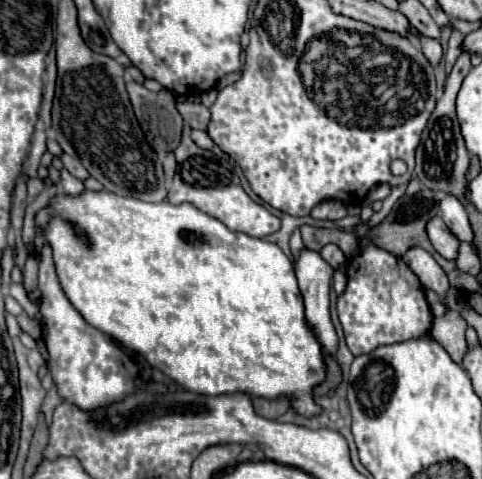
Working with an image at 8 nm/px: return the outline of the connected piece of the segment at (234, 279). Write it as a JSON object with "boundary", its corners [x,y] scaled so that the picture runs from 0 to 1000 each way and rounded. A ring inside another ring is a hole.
{"boundary":[[[172,397],[164,409],[143,409],[135,401],[122,401],[102,418],[102,430],[110,447],[89,480],[89,497],[110,522],[110,547],[131,610],[189,681],[226,697],[259,727],[301,743],[301,752],[317,768],[330,768],[342,785],[359,789],[363,797],[371,797],[380,810],[396,818],[421,818],[446,827],[446,818],[488,818],[488,810],[504,810],[504,818],[521,818],[525,827],[546,827],[546,831],[600,827],[604,848],[629,868],[649,868],[666,860],[666,852],[649,839],[649,810],[666,802],[674,789],[670,735],[662,735],[662,718],[654,718],[654,701],[645,701],[645,685],[637,685],[637,672],[629,668],[629,622],[620,618],[608,551],[575,509],[541,497],[521,497],[504,484],[483,484],[450,455],[417,443],[413,434],[388,422],[371,430],[351,422],[313,426],[280,413],[243,409],[222,397],[205,397],[205,401]],[[160,476],[172,484],[172,493],[160,493]]]}

